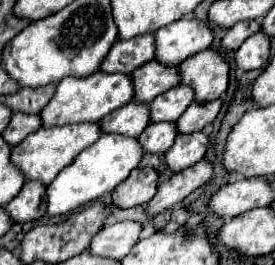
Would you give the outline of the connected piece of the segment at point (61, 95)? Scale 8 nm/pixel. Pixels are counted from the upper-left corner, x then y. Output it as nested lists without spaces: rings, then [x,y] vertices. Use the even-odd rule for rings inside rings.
[[[95,72],[93,76],[83,78],[65,78],[57,84],[57,94],[53,100],[41,110],[43,126],[63,126],[75,122],[99,122],[103,116],[121,108],[133,100],[133,82],[129,80],[131,74],[107,74]]]

